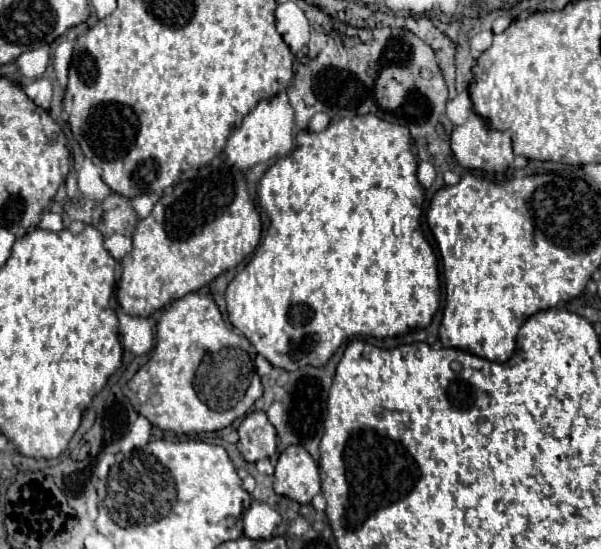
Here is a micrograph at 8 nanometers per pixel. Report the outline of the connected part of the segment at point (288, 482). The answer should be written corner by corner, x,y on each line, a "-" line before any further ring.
290,445
280,453
274,471
274,491
300,505
308,505
320,493
318,465
302,445

